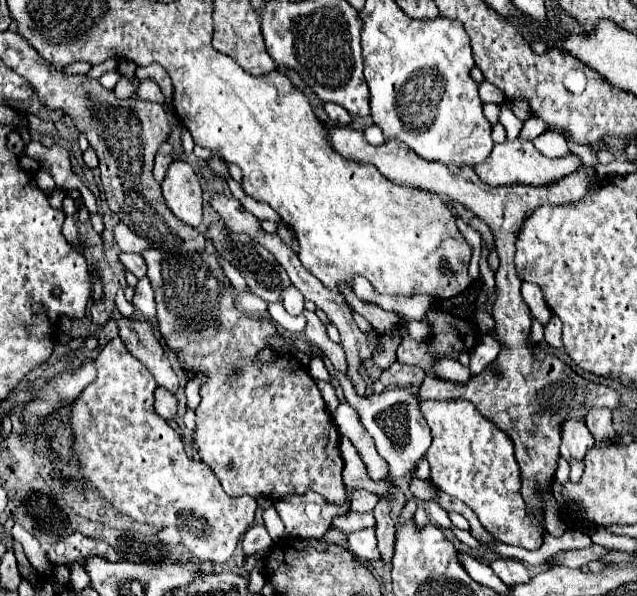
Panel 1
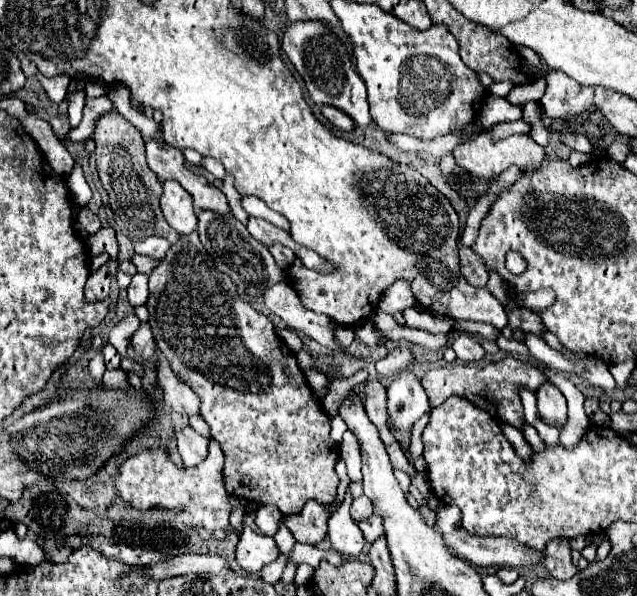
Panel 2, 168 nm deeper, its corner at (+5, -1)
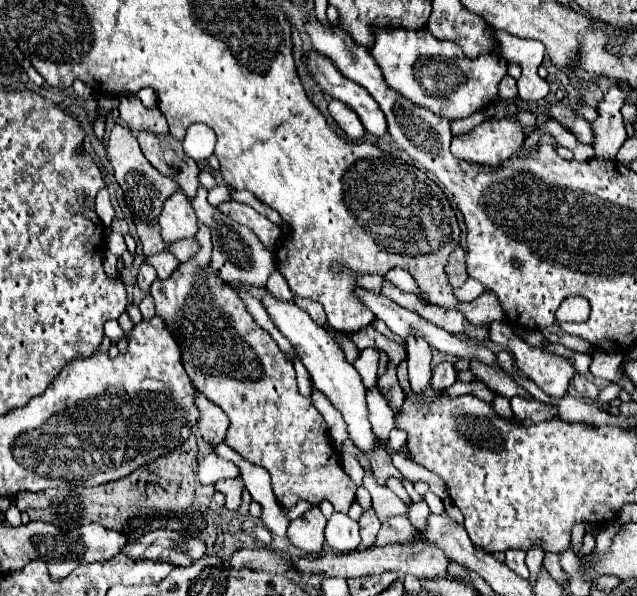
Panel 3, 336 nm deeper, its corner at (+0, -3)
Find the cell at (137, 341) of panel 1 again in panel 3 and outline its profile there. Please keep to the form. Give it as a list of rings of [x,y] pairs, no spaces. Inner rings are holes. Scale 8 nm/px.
[[[197,392],[195,402],[197,402],[197,408],[201,410],[201,420],[197,424],[197,432],[199,434],[211,434],[213,432],[213,440],[205,440],[211,446],[223,442],[225,434],[227,434],[227,428],[229,428],[227,414],[219,406],[209,402],[201,392]]]

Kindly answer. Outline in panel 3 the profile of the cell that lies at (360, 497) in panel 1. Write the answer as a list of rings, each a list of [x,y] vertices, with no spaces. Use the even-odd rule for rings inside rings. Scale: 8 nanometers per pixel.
[[[373,510],[363,512],[363,516],[361,516],[361,520],[359,520],[359,526],[361,526],[361,538],[363,538],[361,544],[363,544],[363,548],[371,548],[371,546],[375,544],[377,532],[379,532],[379,528],[381,528],[381,522],[377,520],[375,512],[373,512]]]

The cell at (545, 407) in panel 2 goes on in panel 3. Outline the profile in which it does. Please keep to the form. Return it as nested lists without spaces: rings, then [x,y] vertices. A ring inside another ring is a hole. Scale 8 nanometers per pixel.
[[[493,322],[493,324],[491,324],[491,340],[495,340],[497,344],[503,344],[505,348],[509,348],[509,352],[511,352],[513,358],[515,358],[517,368],[519,368],[529,380],[533,380],[543,392],[547,392],[547,394],[553,396],[553,398],[565,396],[569,380],[575,376],[575,368],[573,368],[571,360],[567,360],[567,358],[563,358],[563,356],[553,356],[553,352],[547,352],[547,350],[533,348],[533,346],[525,344],[525,342],[515,334],[515,330],[513,330],[511,326],[507,326],[505,322]]]

